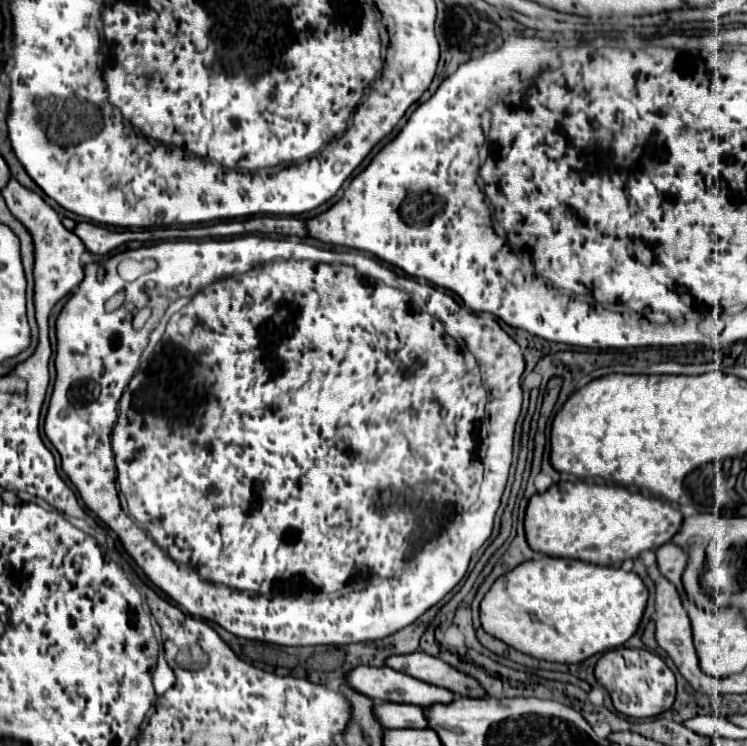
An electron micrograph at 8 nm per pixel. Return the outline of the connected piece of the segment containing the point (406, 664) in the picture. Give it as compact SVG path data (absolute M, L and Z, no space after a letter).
M413 652L405 656L391 656L387 660L389 668L395 668L403 674L415 676L423 682L429 684L439 684L447 690L453 690L459 696L469 696L469 698L487 698L487 692L483 686L469 674L459 672L451 664L429 656L425 652Z

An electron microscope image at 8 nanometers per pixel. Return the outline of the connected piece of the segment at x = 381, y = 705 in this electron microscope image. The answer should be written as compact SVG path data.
M377 702L375 706L377 718L385 728L427 728L429 720L425 718L425 710L413 704L397 704L397 702Z

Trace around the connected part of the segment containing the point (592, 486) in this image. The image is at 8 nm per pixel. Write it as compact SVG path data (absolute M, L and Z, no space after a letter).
M575 480L575 482L553 484L547 492L535 494L529 500L527 514L525 514L525 534L529 546L535 552L543 552L547 556L559 556L559 558L575 558L591 564L601 564L601 566L619 566L627 558L637 558L641 552L657 550L659 546L669 542L681 528L681 522L683 522L683 514L665 500L631 492L625 486L599 485L585 480Z

